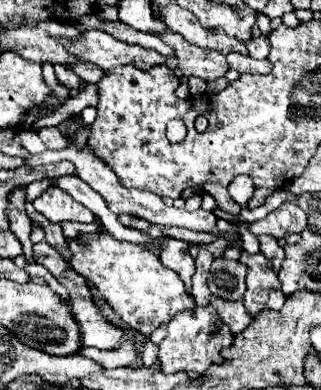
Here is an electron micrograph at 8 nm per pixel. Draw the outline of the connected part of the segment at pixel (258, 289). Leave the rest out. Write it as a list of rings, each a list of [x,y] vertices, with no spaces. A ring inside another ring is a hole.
[[[242,251],[240,261],[248,267],[246,275],[246,295],[244,295],[244,307],[252,317],[256,317],[264,309],[280,309],[286,301],[284,293],[280,293],[280,281],[272,269],[272,263],[262,255],[250,255]]]

